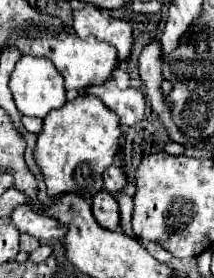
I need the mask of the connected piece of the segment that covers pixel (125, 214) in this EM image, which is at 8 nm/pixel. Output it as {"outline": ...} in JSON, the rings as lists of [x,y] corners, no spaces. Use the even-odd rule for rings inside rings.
{"outline":[[[122,191],[122,193],[114,195],[114,197],[116,197],[118,205],[120,205],[120,227],[124,229],[124,233],[126,233],[126,235],[134,237],[134,235],[132,235],[132,227],[130,227],[130,219],[132,219],[132,209],[134,209],[132,197],[128,197],[128,195],[126,195],[126,191]]]}

